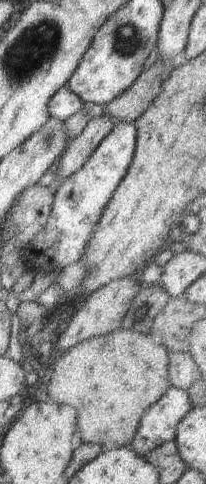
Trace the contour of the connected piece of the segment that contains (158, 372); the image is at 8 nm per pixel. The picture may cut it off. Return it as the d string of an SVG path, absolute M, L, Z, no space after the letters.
M120 327L105 336L95 336L69 348L67 352L57 353L53 361L53 378L48 386L48 400L65 404L76 410L77 443L117 444L125 447L131 444L139 420L143 413L153 406L171 386L168 375L168 348L153 340L149 334L133 332Z

